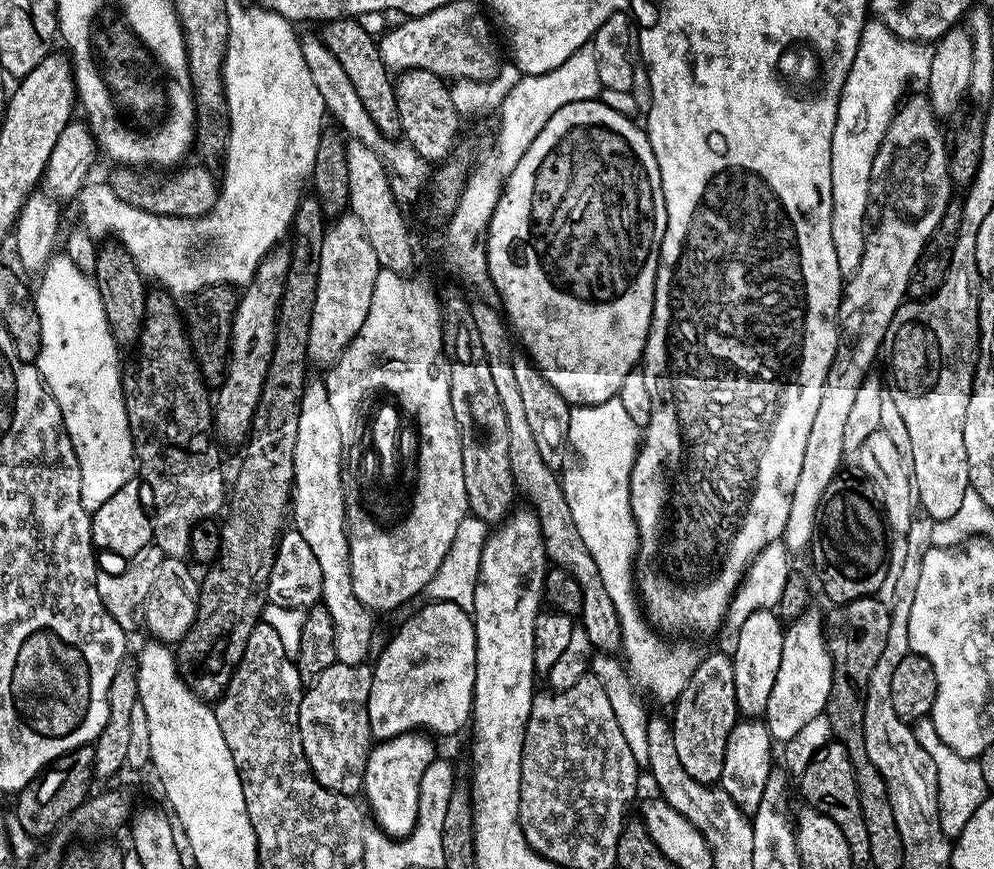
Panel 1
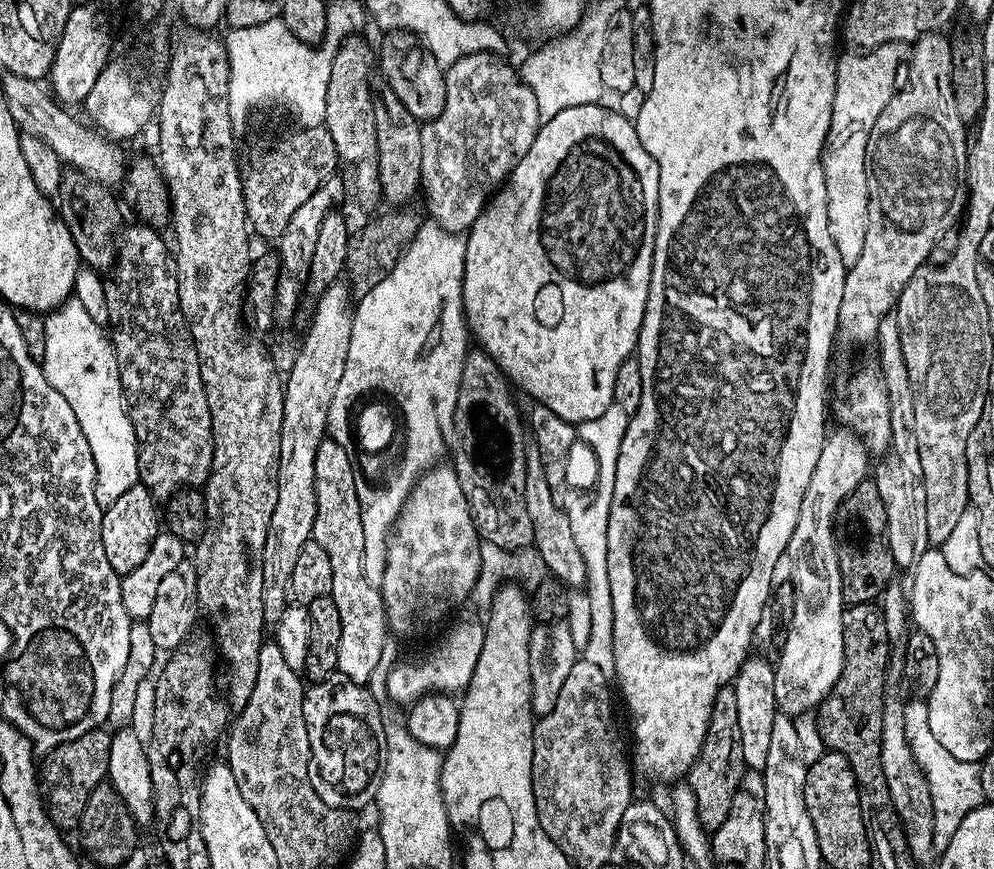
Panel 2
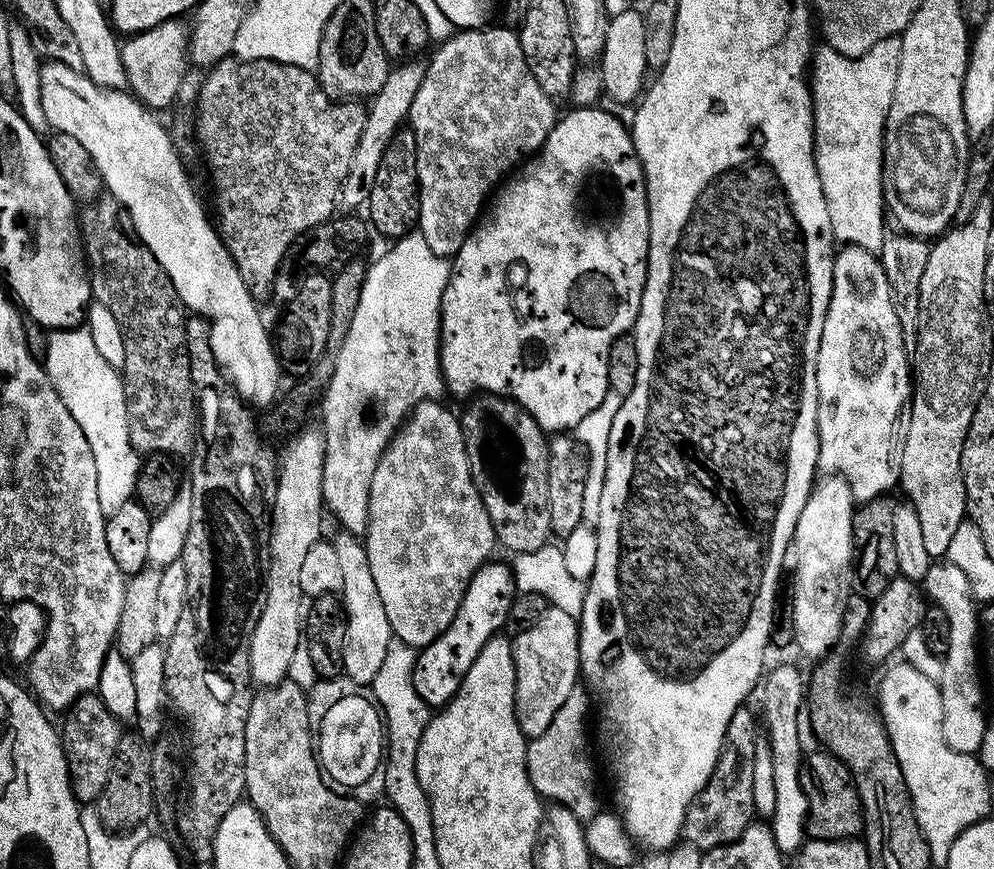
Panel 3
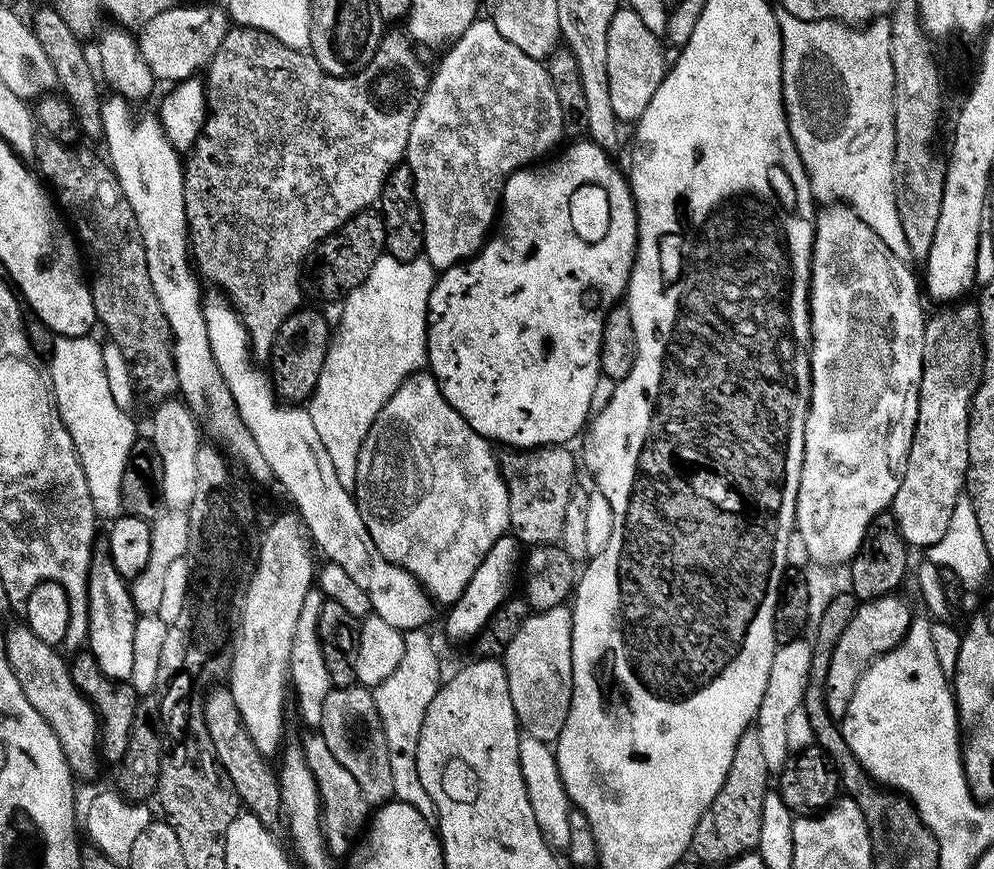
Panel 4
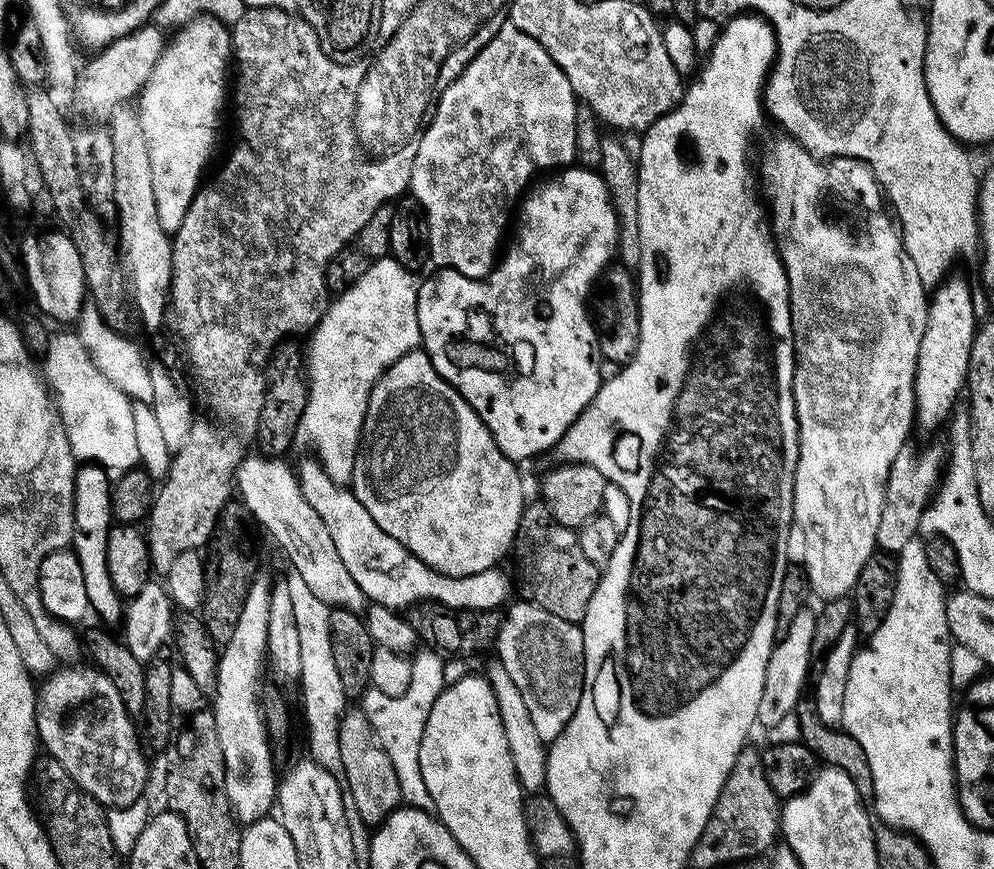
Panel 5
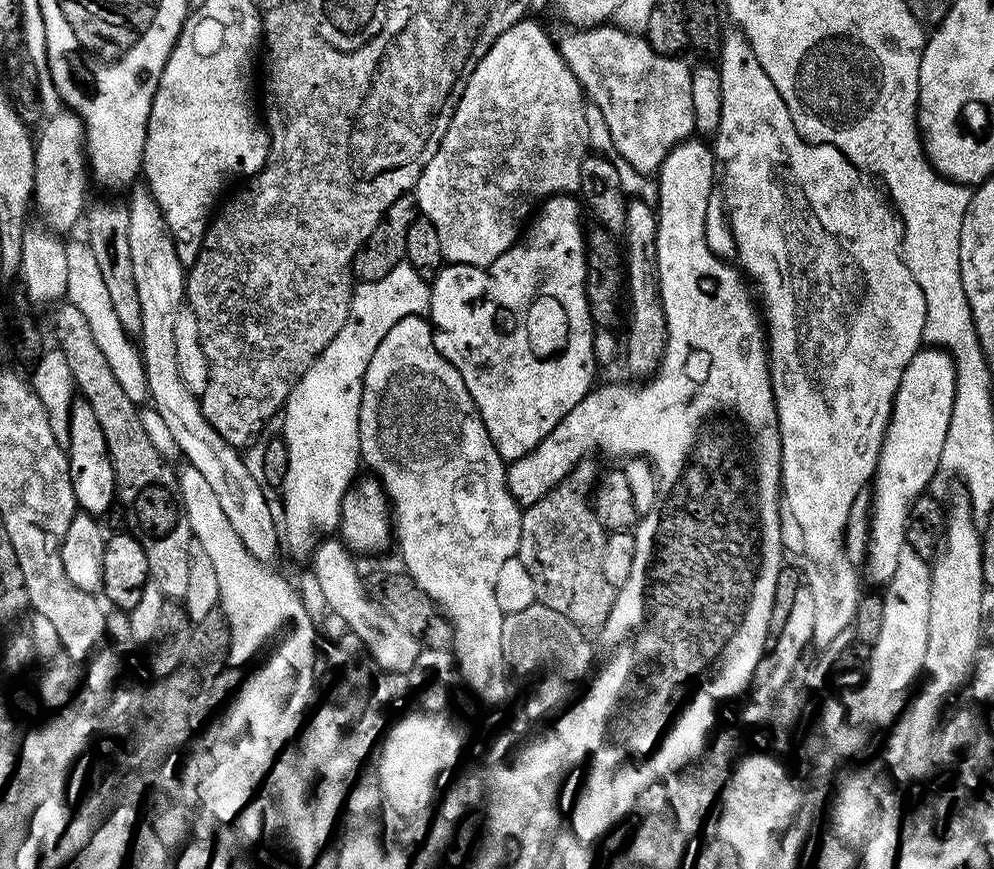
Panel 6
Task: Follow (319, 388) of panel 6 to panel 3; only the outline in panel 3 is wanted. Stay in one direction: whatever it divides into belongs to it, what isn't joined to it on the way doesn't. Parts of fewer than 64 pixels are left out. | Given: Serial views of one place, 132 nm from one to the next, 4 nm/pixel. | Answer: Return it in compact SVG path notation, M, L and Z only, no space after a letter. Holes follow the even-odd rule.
M413 230L407 236L401 236L396 244L385 256L380 256L376 261L367 265L364 285L361 290L361 298L358 299L358 308L354 313L354 320L350 325L349 334L342 345L339 355L337 372L333 380L329 382L328 389L322 396L324 402L324 473L322 474L322 491L324 502L329 513L332 512L341 520L343 527L353 536L360 538L368 530L368 483L374 474L376 464L380 460L381 453L387 448L387 443L392 439L396 427L403 424L408 418L408 413L424 400L440 400L445 391L444 381L440 375L440 307L442 306L442 294L446 290L446 282L450 271L450 264L445 257L434 254L430 246L426 246L426 238L418 230Z

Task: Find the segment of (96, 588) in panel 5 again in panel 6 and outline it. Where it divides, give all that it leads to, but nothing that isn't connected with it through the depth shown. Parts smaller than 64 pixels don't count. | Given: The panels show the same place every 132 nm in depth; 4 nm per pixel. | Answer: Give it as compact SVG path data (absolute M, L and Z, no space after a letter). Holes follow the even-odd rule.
M76 398L72 401L70 442L66 445L66 451L70 466L70 482L74 490L77 509L89 516L103 517L116 500L114 466L108 453L106 438L102 434L102 426L98 418L94 418L94 410L90 402L83 398Z

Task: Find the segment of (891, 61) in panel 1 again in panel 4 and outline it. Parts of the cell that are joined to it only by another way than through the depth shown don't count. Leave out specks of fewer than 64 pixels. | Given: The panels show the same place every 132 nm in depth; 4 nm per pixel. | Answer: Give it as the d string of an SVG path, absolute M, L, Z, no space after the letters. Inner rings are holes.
M783 10L777 11L776 21L780 27L782 38L782 94L784 95L784 113L790 126L790 134L794 138L794 146L804 163L808 181L812 187L813 197L817 201L843 202L853 212L886 242L886 246L895 256L901 258L909 255L906 242L906 230L902 230L902 222L896 205L896 114L894 112L894 98L896 97L896 79L894 78L894 62L890 62L890 26L888 20L881 18L873 20L863 26L849 26L839 20L803 20L794 18Z

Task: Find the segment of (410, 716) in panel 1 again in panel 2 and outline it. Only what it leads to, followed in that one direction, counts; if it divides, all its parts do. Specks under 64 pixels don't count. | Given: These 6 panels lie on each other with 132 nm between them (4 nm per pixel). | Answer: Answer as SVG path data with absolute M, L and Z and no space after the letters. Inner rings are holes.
M475 611L463 612L455 617L456 625L449 630L448 637L425 660L401 659L388 672L388 700L391 703L409 706L432 693L460 694L468 687L474 666L478 666L478 654L482 654L485 621Z

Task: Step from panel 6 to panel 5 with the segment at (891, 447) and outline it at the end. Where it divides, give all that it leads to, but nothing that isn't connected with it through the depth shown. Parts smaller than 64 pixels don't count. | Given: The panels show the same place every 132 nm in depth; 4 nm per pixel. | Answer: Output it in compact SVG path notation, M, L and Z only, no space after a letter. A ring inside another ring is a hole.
M957 274L935 285L930 296L926 330L918 346L918 366L916 367L916 419L915 423L924 428L936 428L951 417L968 379L970 346L976 337L978 314L972 301L974 289Z

